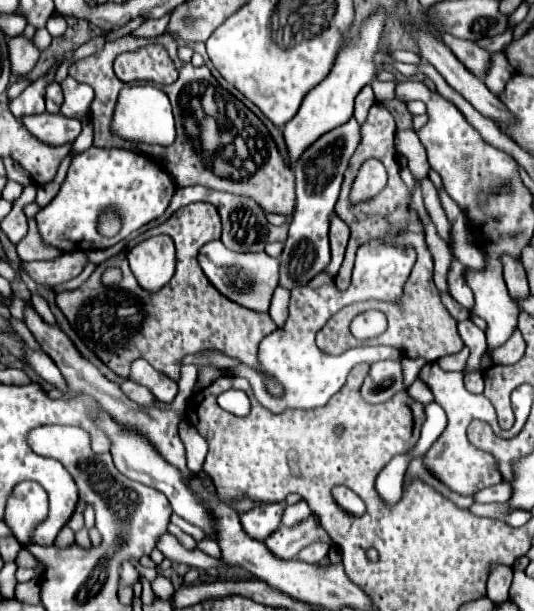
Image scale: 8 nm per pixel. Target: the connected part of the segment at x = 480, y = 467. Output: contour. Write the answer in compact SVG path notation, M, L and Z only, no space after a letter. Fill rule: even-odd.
M435 362L425 364L419 372L419 378L431 388L431 392L435 396L435 402L447 412L447 420L449 420L445 432L435 440L435 444L425 454L427 468L441 482L445 482L451 490L455 490L459 494L475 494L475 492L479 492L487 486L493 486L493 484L501 482L501 474L497 470L495 458L491 454L479 450L477 446L473 446L467 438L467 426L473 420L485 420L497 436L507 436L507 430L499 428L493 404L483 394L477 396L477 394L471 394L469 390L465 390L461 372L445 372Z

